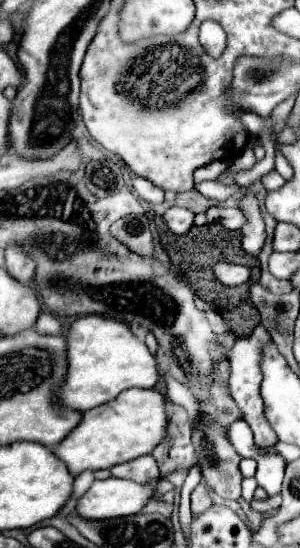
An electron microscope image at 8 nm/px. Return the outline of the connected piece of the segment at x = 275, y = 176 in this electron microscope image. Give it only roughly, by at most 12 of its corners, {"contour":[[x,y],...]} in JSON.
{"contour":[[272,170],[262,178],[268,192],[280,190],[284,178]]}

